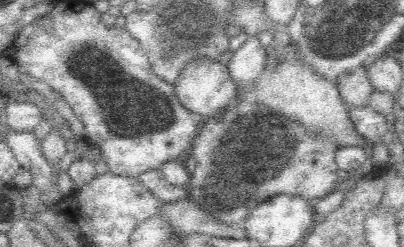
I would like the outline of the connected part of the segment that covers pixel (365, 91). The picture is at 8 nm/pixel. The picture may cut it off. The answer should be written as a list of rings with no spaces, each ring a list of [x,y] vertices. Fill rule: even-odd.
[[[356,68],[350,74],[344,74],[342,78],[336,80],[340,98],[348,108],[362,108],[370,106],[370,98],[374,94],[374,88],[370,84],[368,68]]]

